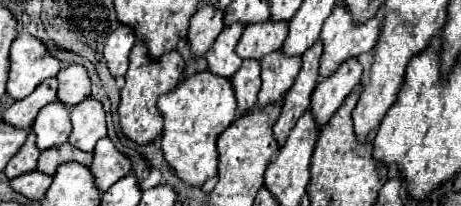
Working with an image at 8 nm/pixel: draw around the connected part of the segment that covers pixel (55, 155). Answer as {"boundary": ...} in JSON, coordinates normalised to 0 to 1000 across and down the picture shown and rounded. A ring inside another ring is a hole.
{"boundary":[[[141,689],[124,718],[102,718],[98,738],[89,738],[80,825],[115,854],[132,796],[154,786],[154,777],[167,777],[167,786],[193,806],[202,786],[202,748],[197,738],[176,738],[171,718],[158,718],[150,689]]]}

